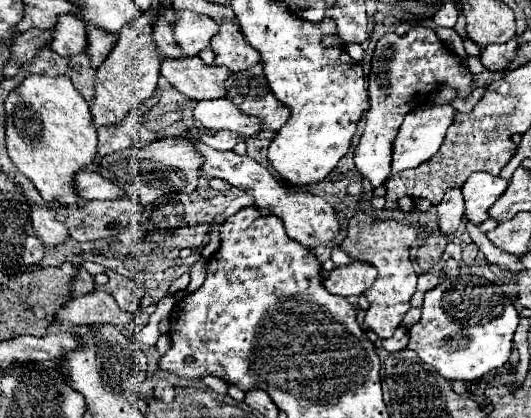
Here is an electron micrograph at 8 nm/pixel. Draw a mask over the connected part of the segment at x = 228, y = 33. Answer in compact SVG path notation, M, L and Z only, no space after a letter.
M223 18L219 22L219 28L221 30L211 40L217 66L225 66L231 72L239 72L261 60L259 52L251 48L243 38L243 32L235 20Z

